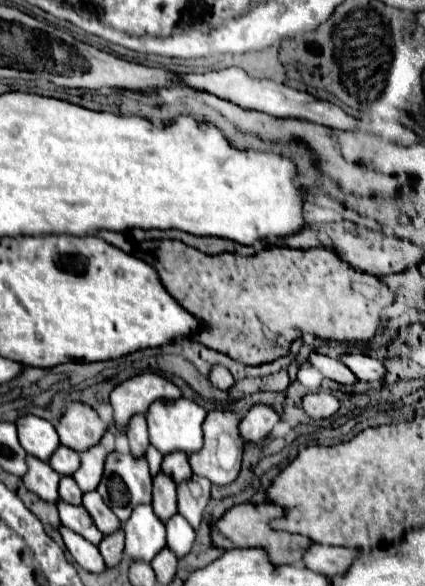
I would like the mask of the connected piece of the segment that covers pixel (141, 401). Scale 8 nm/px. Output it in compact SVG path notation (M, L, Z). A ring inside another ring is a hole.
M143 373L121 385L111 393L111 407L115 411L115 427L127 431L127 425L133 415L147 413L149 405L157 399L179 399L181 391L167 379Z

